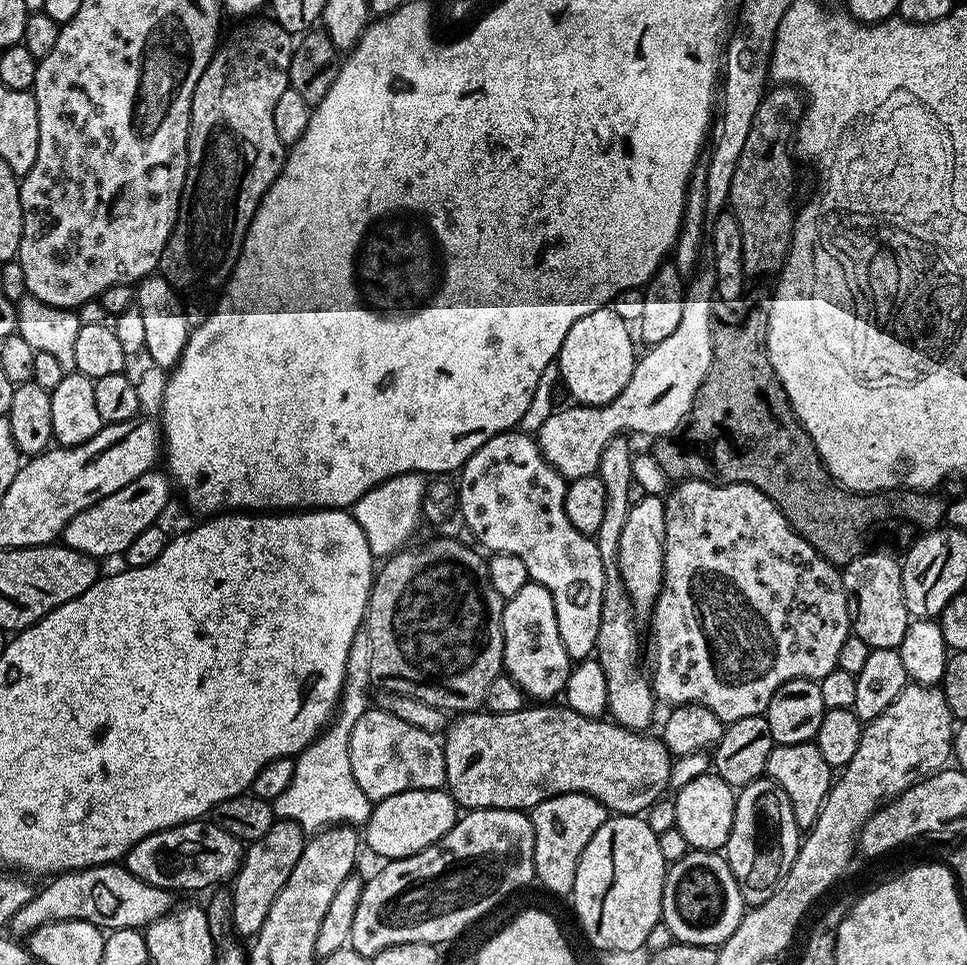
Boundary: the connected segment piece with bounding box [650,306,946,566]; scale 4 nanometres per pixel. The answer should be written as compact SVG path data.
M761 306L756 308L741 324L720 324L717 323L712 330L712 365L706 374L706 378L702 382L702 386L698 390L698 394L692 403L692 410L688 414L686 423L679 429L678 435L669 434L661 436L655 441L656 444L650 448L650 455L656 459L658 466L662 466L662 470L667 474L669 481L683 482L685 480L706 480L709 482L719 482L722 484L749 484L758 490L762 490L762 494L766 494L766 498L770 498L770 502L774 502L774 506L778 506L778 510L786 518L786 522L790 522L790 526L800 537L806 542L810 542L810 546L814 546L814 550L818 550L818 554L826 557L831 564L843 566L849 564L854 558L863 556L865 552L873 547L872 544L879 538L883 532L893 532L896 536L904 536L909 532L909 537L915 538L925 532L932 532L935 528L941 527L945 523L946 500L932 490L913 490L911 488L899 487L895 490L886 492L851 492L849 488L844 488L836 483L836 480L826 470L826 466L821 462L818 450L814 446L814 442L810 438L810 434L806 434L806 430L800 425L799 420L792 413L792 407L788 401L786 390L776 378L776 371L772 368L772 363L768 357L768 310L767 307Z

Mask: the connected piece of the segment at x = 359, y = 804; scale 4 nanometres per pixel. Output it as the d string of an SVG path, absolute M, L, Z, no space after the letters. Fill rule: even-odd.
M361 634L354 638L354 642L350 646L350 658L346 662L344 691L330 727L317 736L312 743L305 746L295 757L294 778L290 778L290 786L286 786L286 790L282 790L282 794L278 794L278 798L271 801L273 813L279 819L294 822L306 834L323 832L326 828L337 826L364 826L368 823L374 804L373 801L366 798L366 794L362 794L362 786L358 786L358 782L354 782L354 770L350 770L350 734L354 730L354 722L358 722L358 718L362 718L362 714L370 707L368 688L370 689L371 684L370 642L367 635Z

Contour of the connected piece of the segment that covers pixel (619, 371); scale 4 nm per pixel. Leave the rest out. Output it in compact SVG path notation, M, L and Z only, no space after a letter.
M612 306L599 308L594 310L594 314L586 314L586 318L578 318L578 322L570 326L570 334L566 334L560 347L560 354L554 361L556 367L560 369L559 383L573 396L576 404L593 406L608 404L614 398L618 398L622 390L626 390L626 382L630 382L634 374L634 366L638 359L637 345L634 343L633 333L632 336L628 333L627 322L614 309L615 307Z

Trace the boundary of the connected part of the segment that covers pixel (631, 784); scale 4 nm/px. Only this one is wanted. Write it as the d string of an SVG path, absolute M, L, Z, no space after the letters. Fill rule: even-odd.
M540 702L535 706L525 706L514 714L494 714L487 710L465 712L457 715L456 720L447 725L442 736L442 747L444 749L444 761L446 762L446 778L444 779L446 790L456 801L461 809L471 810L474 808L518 808L531 810L546 798L561 796L567 792L581 792L587 796L593 796L598 802L602 802L609 813L612 814L644 814L655 800L661 799L668 788L668 779L674 759L664 741L656 734L645 734L644 732L631 732L629 728L623 728L620 724L608 718L597 718L595 716L583 716L565 706L560 702Z

